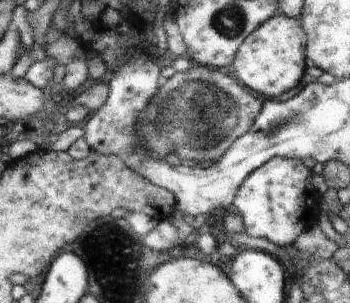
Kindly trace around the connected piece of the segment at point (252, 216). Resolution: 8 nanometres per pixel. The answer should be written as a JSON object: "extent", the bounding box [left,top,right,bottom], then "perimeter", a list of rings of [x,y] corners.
{"extent":[233,158,326,248],"perimeter":[[[272,158],[259,167],[240,186],[233,207],[245,224],[244,231],[251,237],[265,238],[287,248],[303,231],[318,227],[326,197],[313,188],[313,174],[309,163],[298,158]]]}

